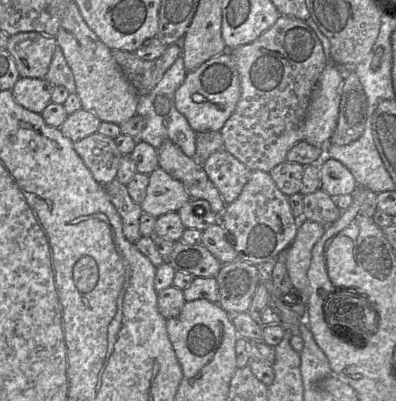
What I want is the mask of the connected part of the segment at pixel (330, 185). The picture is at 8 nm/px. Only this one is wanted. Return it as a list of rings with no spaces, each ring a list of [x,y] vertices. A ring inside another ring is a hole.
[[[324,157],[320,162],[320,188],[335,198],[352,194],[357,182],[352,173],[338,160]]]

